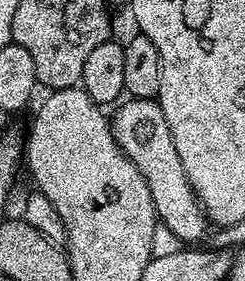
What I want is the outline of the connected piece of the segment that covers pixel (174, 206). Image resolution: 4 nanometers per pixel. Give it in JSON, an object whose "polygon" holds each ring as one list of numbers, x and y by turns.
{"polygon":[[128,98,126,102,118,104,119,112,111,119,111,131,117,145,147,179,158,222,162,226,164,223,183,242,180,244,198,244,195,242,207,235,209,220,195,196,185,165,181,165,181,157,177,153,177,145,173,145,173,133,169,129,169,121,165,121,161,105,155,99]]}

